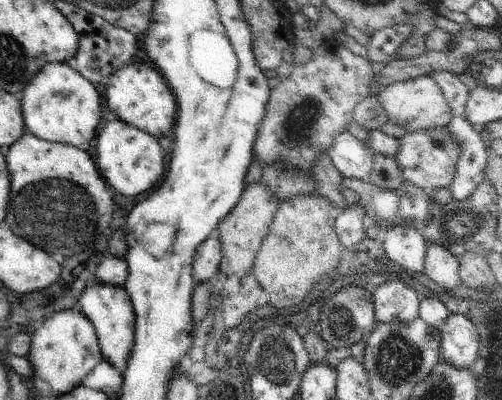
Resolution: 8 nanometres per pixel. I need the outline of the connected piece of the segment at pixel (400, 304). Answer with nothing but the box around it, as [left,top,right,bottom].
[374,283,421,324]

